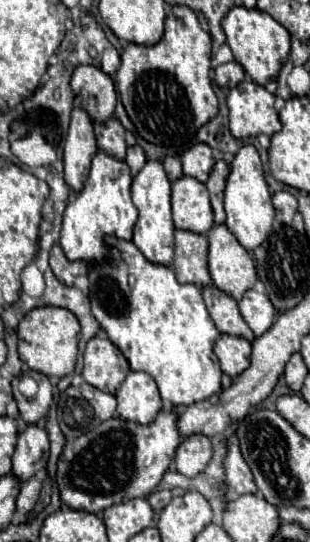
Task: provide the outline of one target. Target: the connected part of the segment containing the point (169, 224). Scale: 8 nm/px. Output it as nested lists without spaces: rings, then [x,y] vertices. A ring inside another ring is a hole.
[[[148,159],[146,165],[140,169],[140,173],[132,181],[132,201],[138,209],[138,221],[134,225],[134,245],[144,253],[144,257],[152,263],[170,265],[170,259],[174,255],[174,221],[170,211],[170,179],[162,167],[160,161]]]

